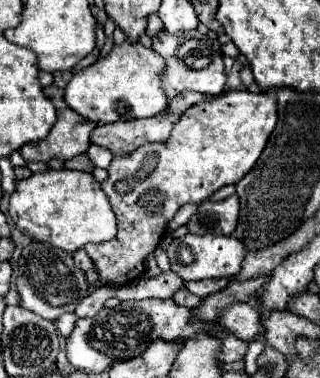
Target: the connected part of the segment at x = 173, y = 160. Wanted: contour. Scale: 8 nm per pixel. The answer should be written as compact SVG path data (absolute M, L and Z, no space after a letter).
M230 90L224 92L214 102L200 102L190 106L178 120L172 130L172 136L166 142L146 144L126 158L114 158L108 166L108 178L102 182L112 210L118 218L118 234L102 244L86 244L86 254L94 262L94 270L100 276L96 286L124 286L134 282L144 272L144 258L156 250L160 238L164 236L168 222L184 204L200 204L208 200L218 188L226 184L236 184L258 160L262 154L268 136L276 126L276 92L248 92L248 90Z

